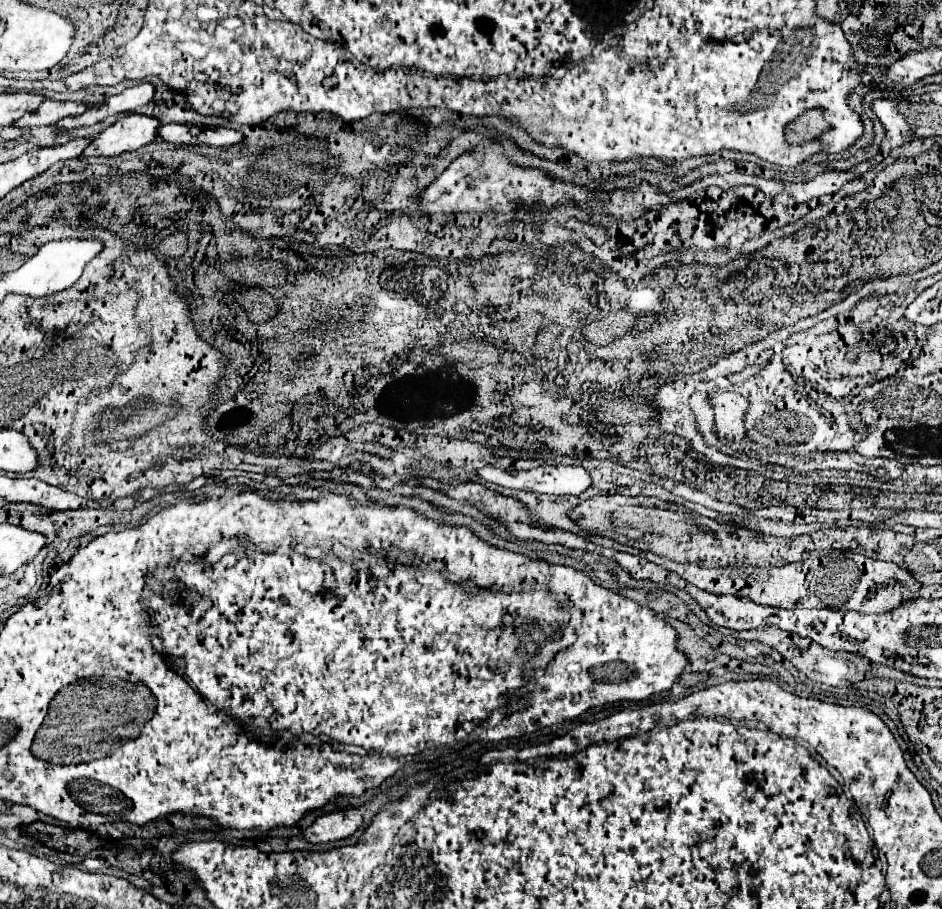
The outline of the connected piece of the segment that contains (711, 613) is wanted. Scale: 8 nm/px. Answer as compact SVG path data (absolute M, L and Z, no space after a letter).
M684 585L684 589L698 601L698 605L706 611L708 619L718 627L728 627L734 631L748 631L754 629L754 621L770 621L770 615L774 617L774 611L770 613L770 607L764 613L754 613L754 601L746 597L734 597L734 595L712 595L708 591L702 591L694 585Z

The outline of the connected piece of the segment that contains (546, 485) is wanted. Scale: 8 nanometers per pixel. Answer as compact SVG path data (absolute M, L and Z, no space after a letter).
M492 465L472 469L486 483L548 495L578 495L590 487L590 475L576 465L540 465L530 471L504 471Z

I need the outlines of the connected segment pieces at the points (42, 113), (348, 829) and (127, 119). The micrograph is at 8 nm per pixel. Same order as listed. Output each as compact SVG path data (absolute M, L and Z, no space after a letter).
M44 101L32 115L30 115L30 125L54 125L56 121L70 117L70 115L80 115L86 111L86 105L82 103L72 103L72 101Z
M346 807L342 811L332 811L320 815L310 827L304 829L304 837L310 843L332 843L350 837L362 823L362 813L358 807Z
M124 115L102 133L94 135L92 143L78 157L116 157L128 151L136 151L156 139L158 121L146 115Z

